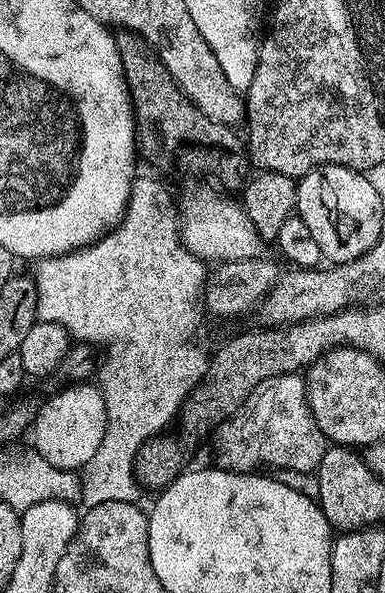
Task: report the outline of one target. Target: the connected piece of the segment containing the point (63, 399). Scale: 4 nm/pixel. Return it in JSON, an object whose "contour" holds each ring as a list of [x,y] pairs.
{"contour":[[[71,384],[55,394],[58,395],[48,399],[46,406],[39,408],[38,414],[36,410],[36,421],[32,426],[33,453],[57,469],[78,472],[98,451],[98,445],[102,443],[102,436],[106,431],[102,392],[94,384]]]}

